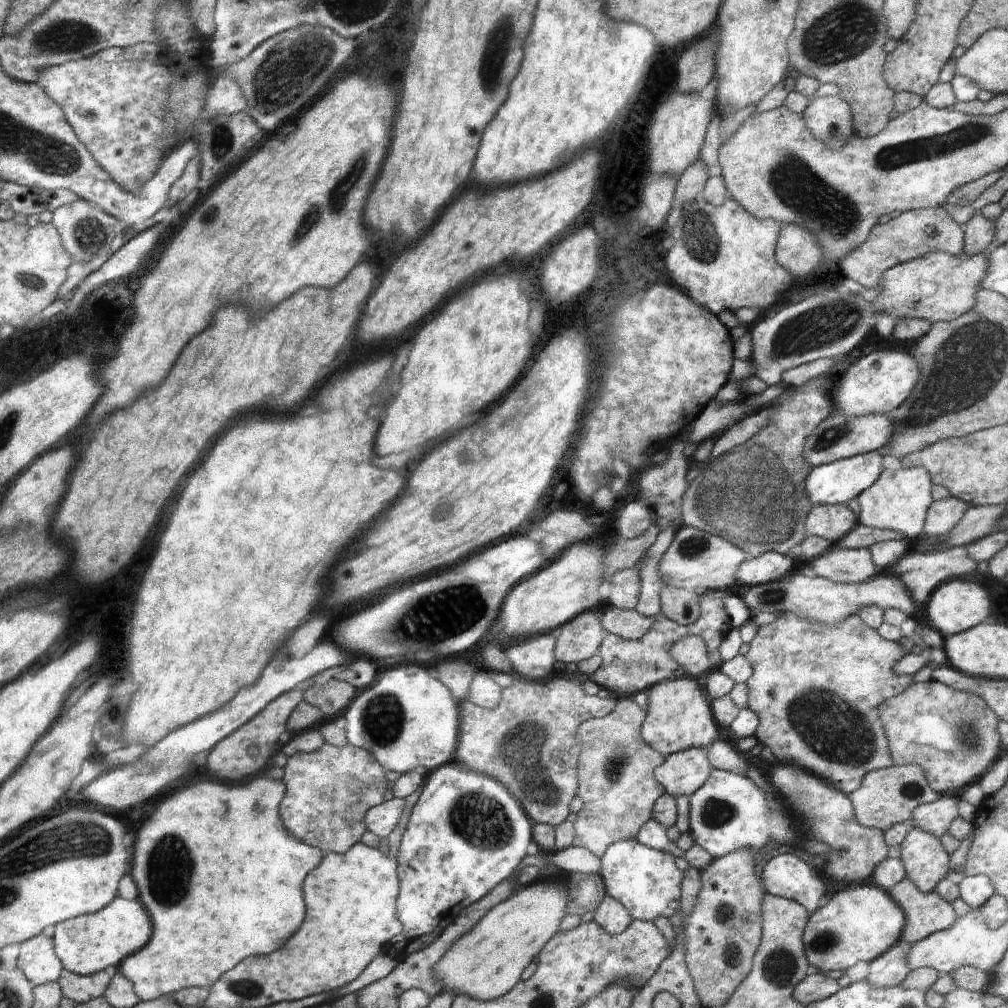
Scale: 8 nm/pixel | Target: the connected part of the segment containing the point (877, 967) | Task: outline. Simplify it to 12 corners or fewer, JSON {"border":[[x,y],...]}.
{"border":[[902,940],[870,961],[866,980],[880,988],[900,985],[912,970],[914,943]]}

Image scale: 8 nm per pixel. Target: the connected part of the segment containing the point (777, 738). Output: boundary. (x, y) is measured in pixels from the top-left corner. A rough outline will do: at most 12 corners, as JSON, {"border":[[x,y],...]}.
{"border":[[858,614],[758,627],[747,707],[782,765],[846,794],[894,765],[914,683]]}

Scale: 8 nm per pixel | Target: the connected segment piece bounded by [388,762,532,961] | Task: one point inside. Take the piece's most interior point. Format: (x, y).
(466, 833)

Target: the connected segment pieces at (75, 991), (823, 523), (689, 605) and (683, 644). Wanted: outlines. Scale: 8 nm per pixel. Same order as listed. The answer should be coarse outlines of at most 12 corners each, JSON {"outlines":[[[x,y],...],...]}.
{"outlines":[[[65,968],[59,981],[66,997],[87,1003],[112,984],[106,971],[81,975]],[[816,504],[806,534],[836,544],[856,524],[850,508]],[[663,585],[662,616],[689,625],[700,616],[692,590]],[[686,636],[670,654],[694,679],[711,667],[703,638]]]}

